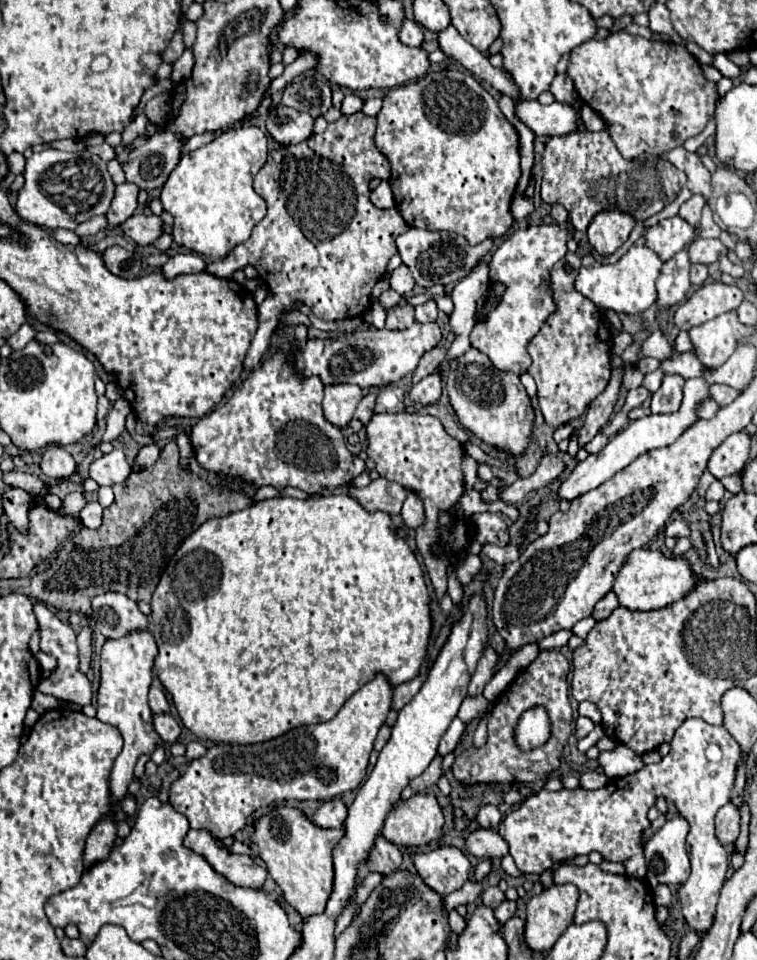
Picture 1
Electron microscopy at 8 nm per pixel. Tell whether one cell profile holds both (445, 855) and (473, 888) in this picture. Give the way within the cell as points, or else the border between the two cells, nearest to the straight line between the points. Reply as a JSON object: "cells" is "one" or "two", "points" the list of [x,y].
{"cells":"two","points":[[445,897],[448,894],[454,892],[454,890],[458,890],[458,888],[461,888],[469,879],[472,878]]}

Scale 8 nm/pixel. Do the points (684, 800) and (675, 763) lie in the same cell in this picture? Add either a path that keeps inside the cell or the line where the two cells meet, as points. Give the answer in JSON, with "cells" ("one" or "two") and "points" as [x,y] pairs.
{"cells":"one","points":[[680,782]]}

